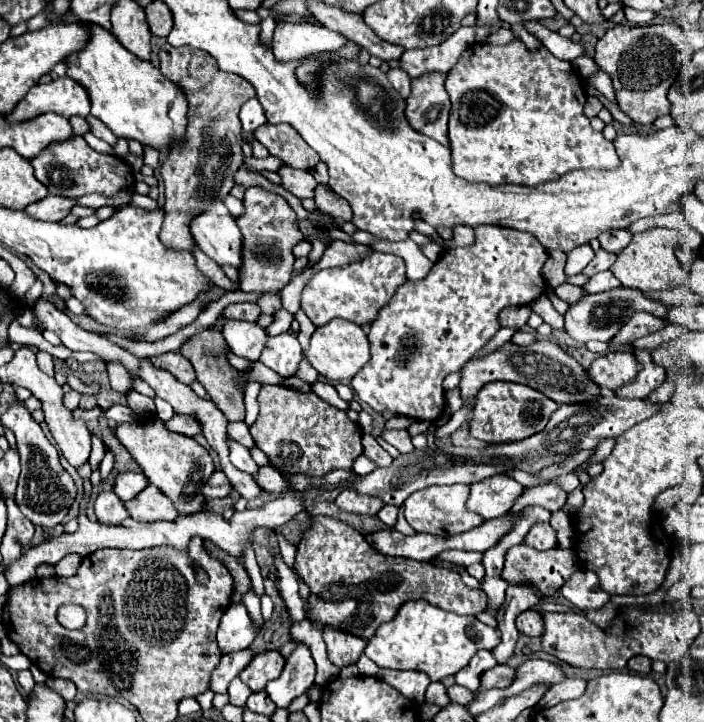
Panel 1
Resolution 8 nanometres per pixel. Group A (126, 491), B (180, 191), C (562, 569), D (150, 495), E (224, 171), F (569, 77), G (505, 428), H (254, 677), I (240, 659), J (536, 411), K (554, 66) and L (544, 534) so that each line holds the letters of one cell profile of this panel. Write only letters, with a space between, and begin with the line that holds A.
A
B E
C
D
F K
G J
H
I
L

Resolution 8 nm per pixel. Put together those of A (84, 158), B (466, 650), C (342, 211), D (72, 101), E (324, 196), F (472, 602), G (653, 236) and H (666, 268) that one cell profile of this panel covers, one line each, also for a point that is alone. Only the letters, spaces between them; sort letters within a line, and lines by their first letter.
A
B
C E
D
F
G H

